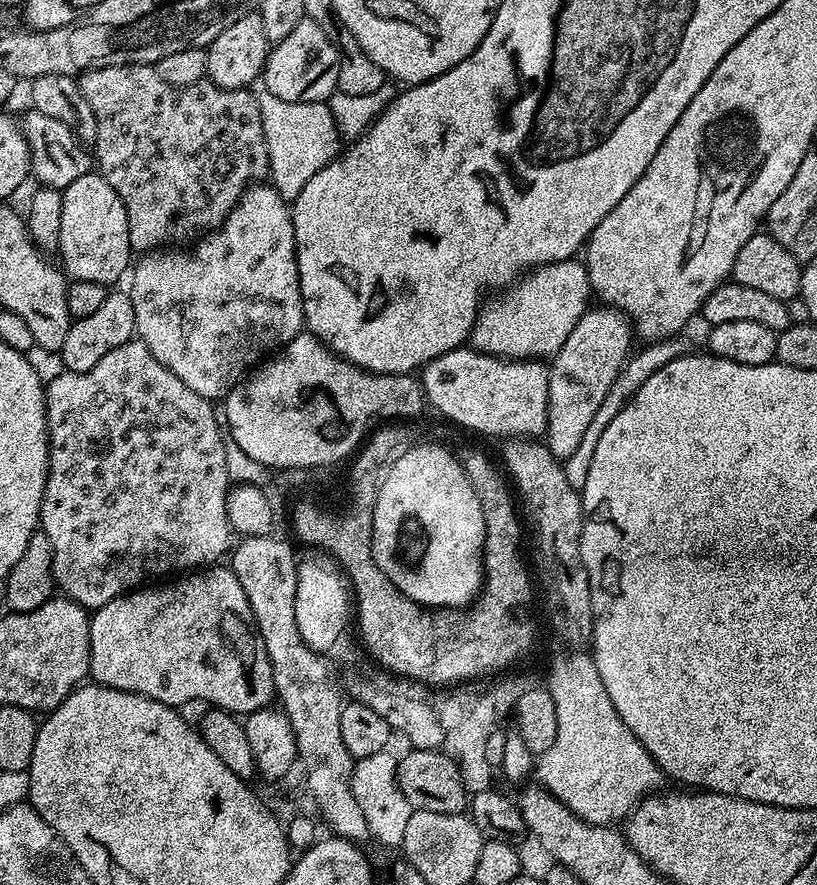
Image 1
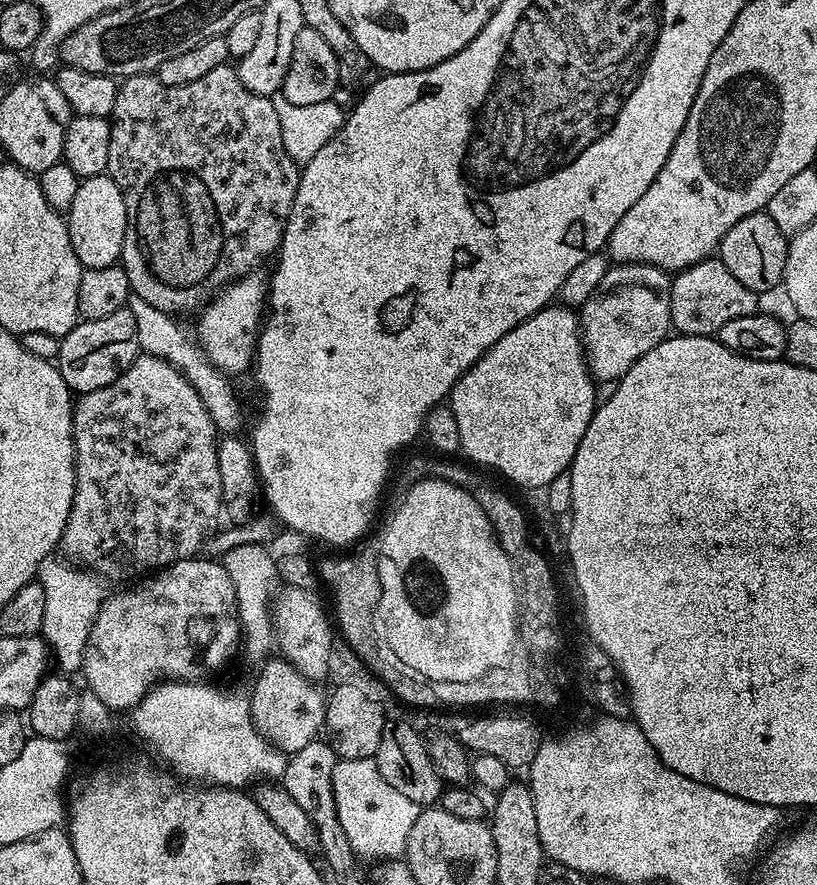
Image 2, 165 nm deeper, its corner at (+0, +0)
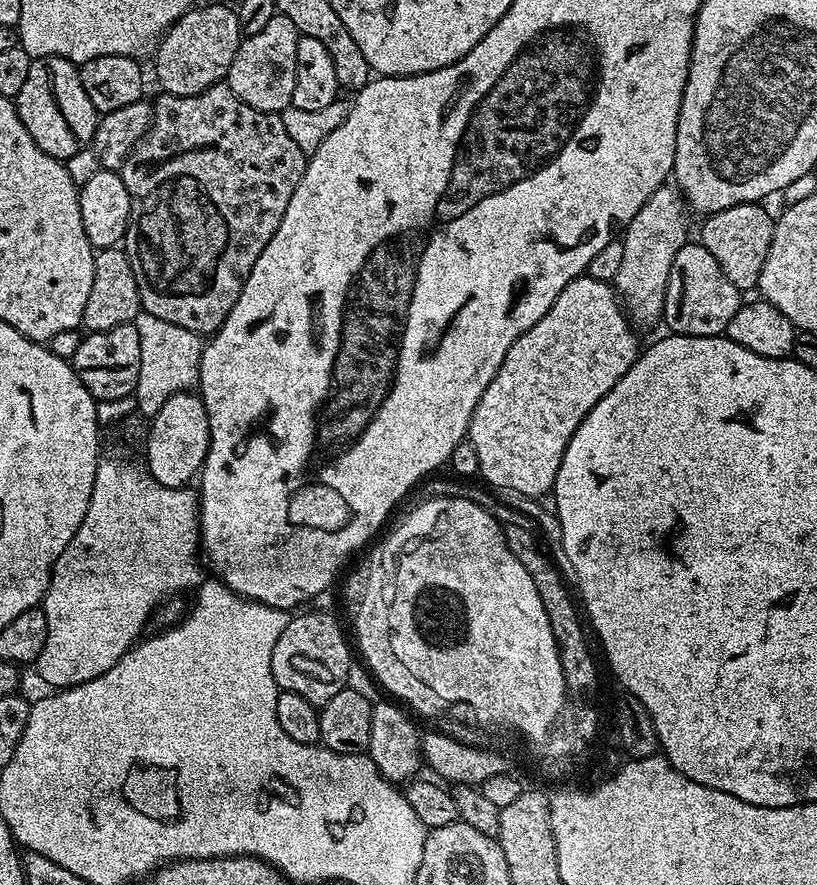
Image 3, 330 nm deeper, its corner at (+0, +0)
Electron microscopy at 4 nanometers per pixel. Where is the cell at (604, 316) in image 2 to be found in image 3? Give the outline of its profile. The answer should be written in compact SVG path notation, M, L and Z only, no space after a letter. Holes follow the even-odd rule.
M665 184L643 203L642 209L625 225L621 268L612 282L629 321L641 329L661 323L674 254L678 254L688 240L685 213L683 196L675 187Z

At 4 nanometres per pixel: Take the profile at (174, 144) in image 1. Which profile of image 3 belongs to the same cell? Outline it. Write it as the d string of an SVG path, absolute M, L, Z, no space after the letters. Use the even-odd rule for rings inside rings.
M221 82L202 90L202 94L189 96L169 96L160 94L152 104L152 125L146 134L132 148L126 162L120 167L119 174L126 190L130 194L130 218L128 229L122 241L122 247L130 258L130 266L136 275L140 291L140 307L143 311L162 318L164 322L172 322L185 330L199 334L217 332L222 322L234 310L234 302L238 302L238 294L242 294L242 286L254 270L254 262L258 262L258 254L266 250L266 242L274 238L274 230L282 222L282 214L286 214L286 206L290 206L290 198L294 198L294 190L298 190L298 182L302 182L302 174L308 165L308 156L290 139L286 126L282 126L282 118L274 112L254 110L230 90L227 83Z

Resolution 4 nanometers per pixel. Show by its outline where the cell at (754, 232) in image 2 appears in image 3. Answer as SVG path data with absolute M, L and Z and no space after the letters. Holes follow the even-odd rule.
M763 203L735 204L726 210L709 212L703 217L704 225L700 228L700 243L710 254L714 254L722 274L734 282L741 290L755 289L760 283L762 266L766 266L766 254L770 254L770 242L774 238L774 216L764 209Z

